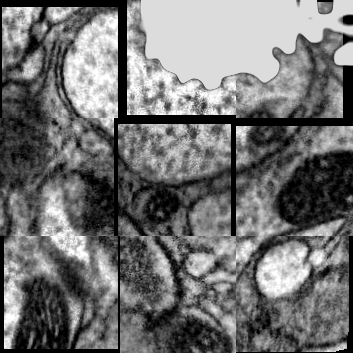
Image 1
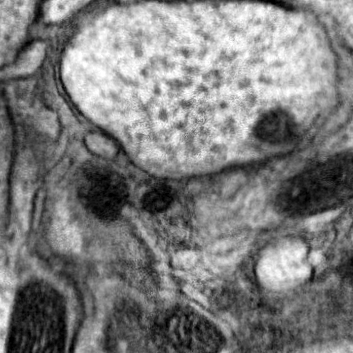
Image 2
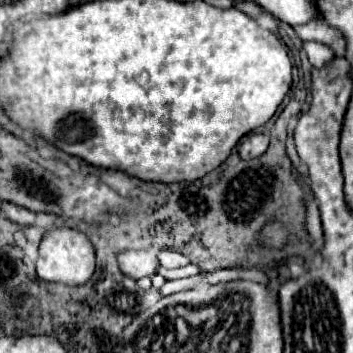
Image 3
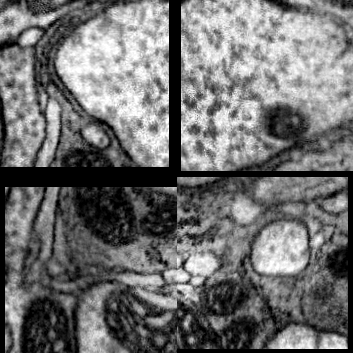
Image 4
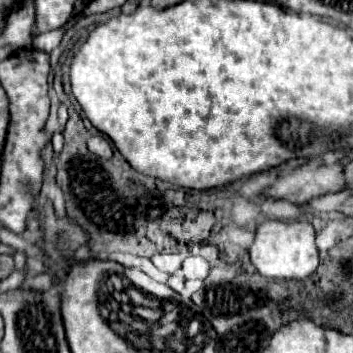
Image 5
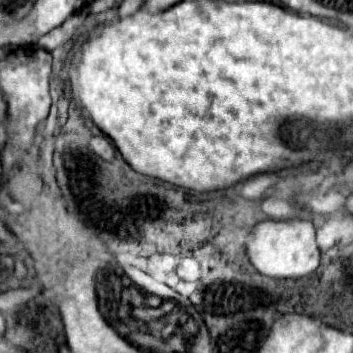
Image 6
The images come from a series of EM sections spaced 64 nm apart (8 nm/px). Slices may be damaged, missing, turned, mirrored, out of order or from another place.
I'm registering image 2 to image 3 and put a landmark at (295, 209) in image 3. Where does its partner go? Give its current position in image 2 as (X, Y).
(56, 207)

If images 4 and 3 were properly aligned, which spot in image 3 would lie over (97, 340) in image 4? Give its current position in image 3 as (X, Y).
(263, 332)

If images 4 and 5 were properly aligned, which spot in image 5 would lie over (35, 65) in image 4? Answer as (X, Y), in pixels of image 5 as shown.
(46, 75)

